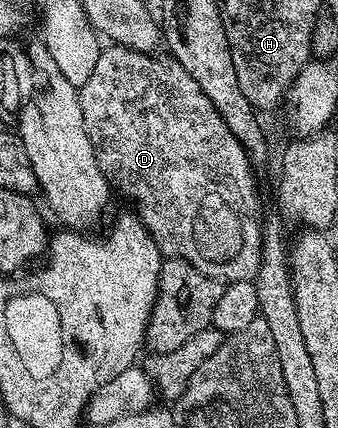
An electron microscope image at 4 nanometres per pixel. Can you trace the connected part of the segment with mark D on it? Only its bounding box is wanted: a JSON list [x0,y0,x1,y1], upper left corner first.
[78,43,264,283]

